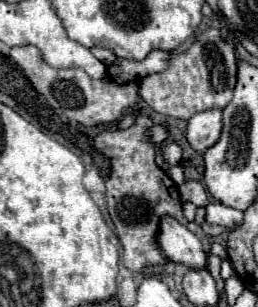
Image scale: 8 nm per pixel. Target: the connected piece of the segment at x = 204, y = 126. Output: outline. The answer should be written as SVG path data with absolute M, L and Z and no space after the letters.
M210 109L202 111L198 115L192 115L186 129L186 139L198 153L204 153L208 147L212 147L222 131L222 111Z

